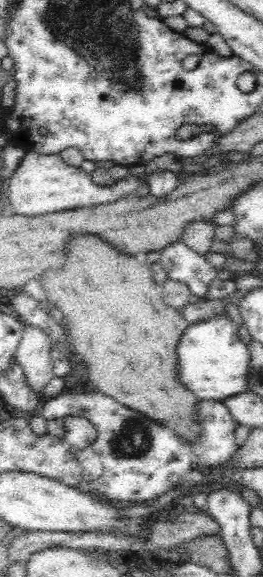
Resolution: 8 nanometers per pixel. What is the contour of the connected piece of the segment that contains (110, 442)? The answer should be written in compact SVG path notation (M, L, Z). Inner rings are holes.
M68 389L57 397L41 401L40 415L46 419L46 431L56 436L63 433L64 422L68 416L82 417L89 421L96 429L97 437L89 447L79 453L77 460L81 462L83 481L89 483L90 493L107 503L131 501L142 504L146 501L157 501L166 491L185 480L192 484L202 483L204 479L203 470L222 464L223 461L228 460L237 452L238 445L234 436L234 429L239 423L220 401L198 401L194 413L196 413L196 424L200 429L200 434L192 442L183 442L171 426L157 422L141 412L124 406L115 398L93 390Z

